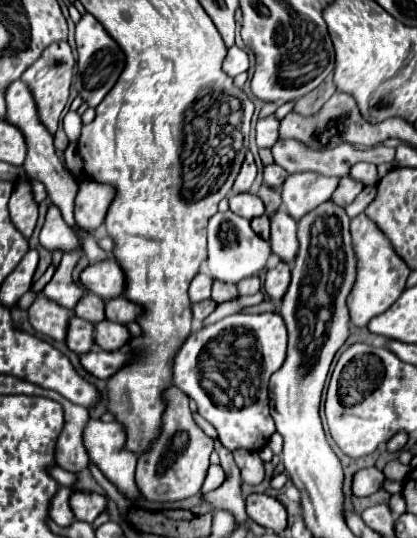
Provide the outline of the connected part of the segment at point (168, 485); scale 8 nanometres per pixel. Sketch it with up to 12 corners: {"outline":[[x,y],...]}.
{"outline":[[165,393],[161,437],[137,461],[151,501],[201,491],[213,451],[189,397]]}

